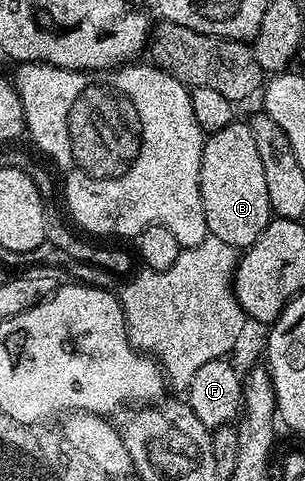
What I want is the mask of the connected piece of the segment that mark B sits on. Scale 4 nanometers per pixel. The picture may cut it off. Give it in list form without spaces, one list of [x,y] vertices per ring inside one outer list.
[[[234,120],[227,128],[208,135],[201,157],[201,199],[210,235],[238,248],[248,248],[267,228],[271,217],[267,200],[267,180],[263,176],[263,160],[255,148],[255,136],[244,121]]]

